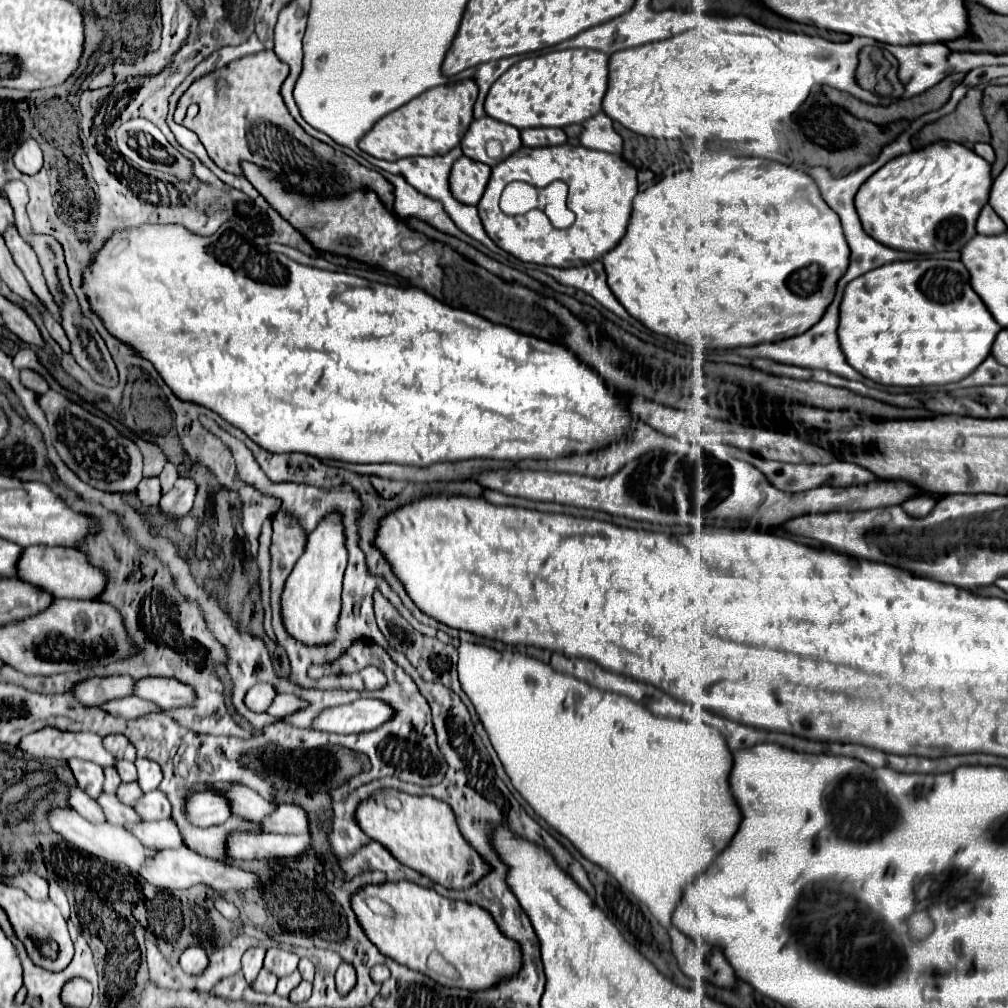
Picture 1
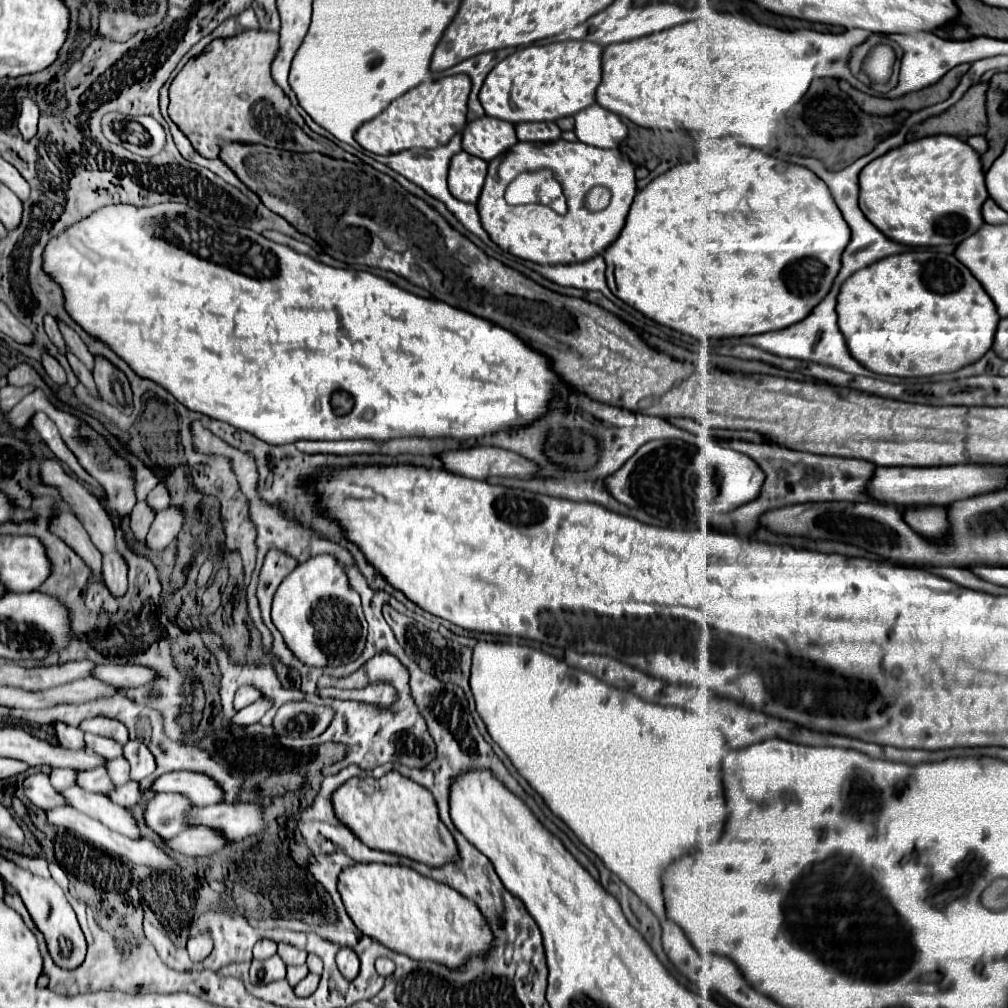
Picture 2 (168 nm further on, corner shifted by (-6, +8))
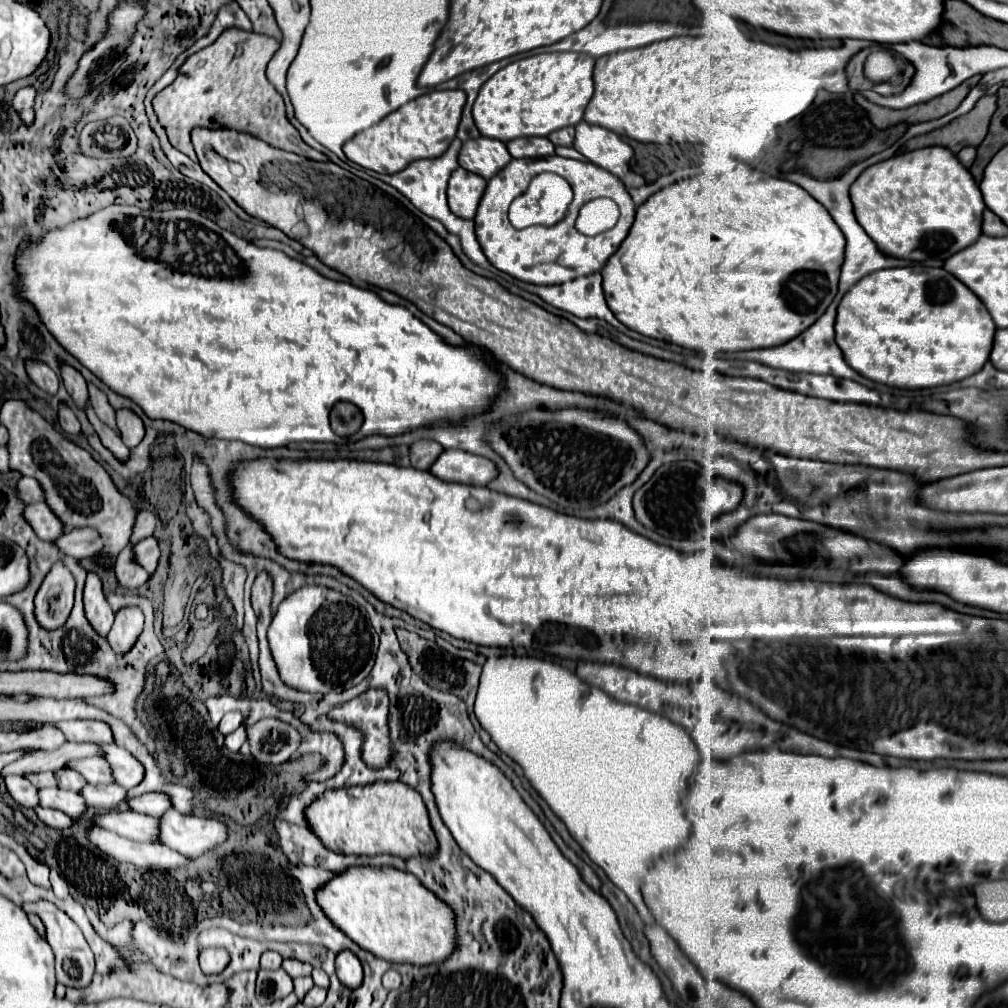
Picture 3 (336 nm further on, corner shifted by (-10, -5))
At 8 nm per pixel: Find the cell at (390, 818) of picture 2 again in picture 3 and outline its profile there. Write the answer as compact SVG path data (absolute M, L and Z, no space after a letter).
M380 780L366 786L326 790L304 810L304 818L318 840L338 854L392 854L412 858L434 854L438 846L422 796L404 782Z

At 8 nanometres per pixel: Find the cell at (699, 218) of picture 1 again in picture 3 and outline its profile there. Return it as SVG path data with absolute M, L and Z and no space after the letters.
M722 158L714 162L710 160L702 164L700 174L696 174L694 178L686 178L658 190L644 204L636 208L636 218L626 240L620 244L620 248L614 252L614 256L610 256L610 260L602 268L602 288L604 288L608 308L614 312L614 316L624 326L628 326L630 330L642 336L678 344L682 348L704 352L704 354L770 348L770 346L786 344L794 336L802 334L826 312L826 308L830 306L838 290L838 276L840 276L840 266L844 260L844 246L846 246L846 240L842 232L836 228L834 220L828 216L822 204L818 204L804 188L798 188L796 184L788 180L772 178L764 172L758 172L750 168L748 164L738 162L734 158Z

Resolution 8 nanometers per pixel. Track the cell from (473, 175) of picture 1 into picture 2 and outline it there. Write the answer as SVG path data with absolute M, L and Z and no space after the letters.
M460 151L450 161L450 173L448 173L450 193L460 201L476 203L484 187L486 173L488 173L488 161L474 157L466 151Z

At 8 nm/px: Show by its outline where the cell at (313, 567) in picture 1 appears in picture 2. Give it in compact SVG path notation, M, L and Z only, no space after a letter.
M314 555L306 563L300 563L278 587L272 603L272 621L278 631L284 635L286 645L302 659L306 665L322 667L322 665L342 665L352 661L362 653L366 641L368 623L364 619L360 607L360 595L350 587L348 577L334 555Z

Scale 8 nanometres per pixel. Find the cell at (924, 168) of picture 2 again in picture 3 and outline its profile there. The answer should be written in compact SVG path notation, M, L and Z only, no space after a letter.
M928 146L896 154L874 166L868 166L850 186L850 198L854 204L854 216L858 224L874 240L880 252L894 258L914 262L928 262L928 260L942 262L946 260L946 256L952 256L954 252L966 248L966 244L974 244L974 240L982 234L980 224L986 206L980 188L970 176L968 168L958 164L958 158L948 148Z

